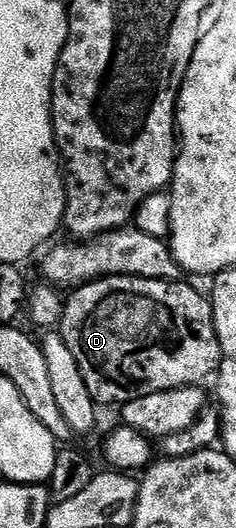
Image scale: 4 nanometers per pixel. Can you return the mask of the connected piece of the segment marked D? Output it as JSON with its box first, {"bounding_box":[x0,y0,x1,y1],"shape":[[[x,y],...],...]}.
{"bounding_box":[58,276,220,406],"shape":[[[104,276],[100,280],[91,280],[75,289],[65,299],[64,313],[60,315],[58,331],[66,346],[70,346],[70,354],[78,362],[78,370],[82,370],[82,378],[86,378],[86,386],[90,390],[93,400],[97,405],[116,404],[122,406],[134,398],[146,398],[146,394],[158,394],[162,390],[171,388],[190,388],[203,385],[203,380],[211,381],[220,370],[220,343],[216,337],[216,327],[212,317],[212,301],[207,295],[204,296],[196,288],[191,288],[185,282],[174,280],[147,280],[146,278],[134,278],[133,276]]]}

